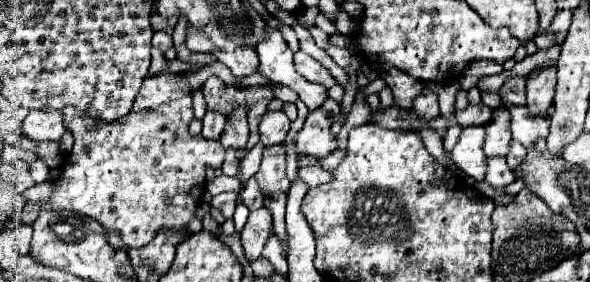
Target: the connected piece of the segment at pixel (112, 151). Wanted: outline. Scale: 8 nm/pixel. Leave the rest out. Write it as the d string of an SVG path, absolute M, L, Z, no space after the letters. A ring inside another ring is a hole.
M158 74L146 78L130 114L114 122L94 120L72 106L66 106L62 116L74 136L74 148L68 156L68 162L64 162L60 168L60 178L54 182L50 198L46 202L26 202L20 212L22 224L36 222L42 210L72 210L98 220L112 232L118 232L122 242L130 248L146 246L160 230L186 232L186 226L194 218L194 210L206 188L206 168L216 170L222 166L224 148L218 141L204 140L202 136L192 136L188 132L194 112L192 88L184 74ZM200 184L202 192L194 192Z

